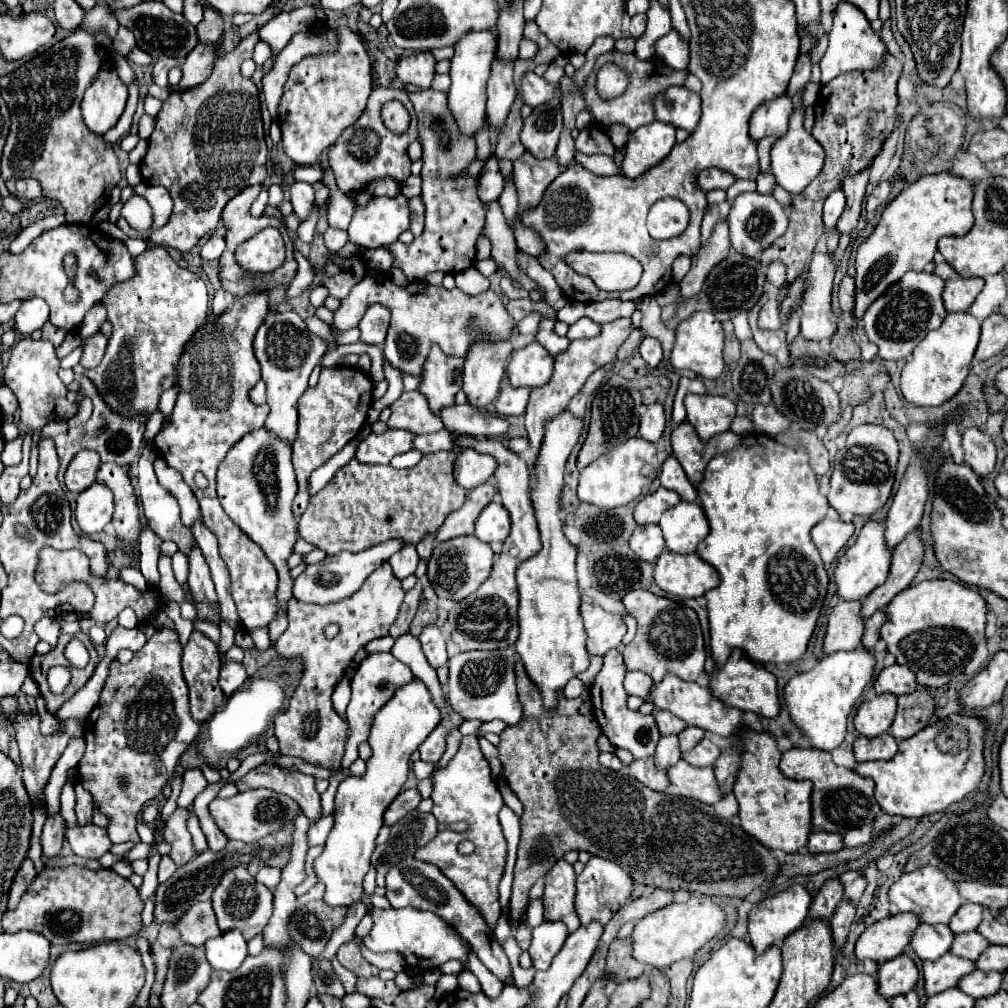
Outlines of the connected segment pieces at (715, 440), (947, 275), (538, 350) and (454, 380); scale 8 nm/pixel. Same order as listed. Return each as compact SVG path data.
M684 421L674 427L672 431L672 449L680 465L684 467L688 479L692 485L698 485L702 481L702 473L708 465L708 461L716 455L722 455L736 447L740 443L740 435L726 431L720 435L714 435L710 441L700 441L694 427Z
M946 261L936 263L934 275L938 275L946 283L942 299L944 299L944 307L948 313L968 311L968 307L972 305L972 301L978 297L978 293L984 287L984 279L960 277Z
M530 343L512 351L510 365L506 369L512 387L542 387L548 383L554 369L552 355L540 345Z
M440 347L430 349L430 355L422 365L418 391L426 395L432 411L454 403L454 395L462 387L462 367L464 357L444 355Z

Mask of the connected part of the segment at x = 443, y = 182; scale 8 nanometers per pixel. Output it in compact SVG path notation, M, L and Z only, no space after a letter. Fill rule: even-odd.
M418 91L410 93L410 101L414 103L418 115L418 139L422 141L422 201L426 205L426 225L424 233L416 237L410 245L392 243L388 249L394 253L396 261L394 267L400 267L408 281L420 281L426 273L444 271L444 273L458 273L476 261L476 239L478 231L484 227L484 205L476 195L476 179L464 177L454 181L452 175L466 169L476 155L476 143L472 137L466 137L458 131L454 117L446 105L446 93L440 91Z

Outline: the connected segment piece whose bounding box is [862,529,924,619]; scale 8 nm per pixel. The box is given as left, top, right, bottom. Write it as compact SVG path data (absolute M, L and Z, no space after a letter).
M914 529L898 547L892 551L892 561L890 561L890 573L884 585L876 587L864 601L862 601L862 617L868 619L872 617L878 609L886 607L892 597L896 597L900 591L904 591L914 575L920 569L922 563L922 543L920 543L920 531Z

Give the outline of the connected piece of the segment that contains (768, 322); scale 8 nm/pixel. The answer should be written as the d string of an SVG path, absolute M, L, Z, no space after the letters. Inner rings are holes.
M768 284L766 305L762 307L760 311L760 319L758 319L758 325L762 329L780 329L782 327L782 321L780 321L779 303L777 297L780 294L780 288Z

